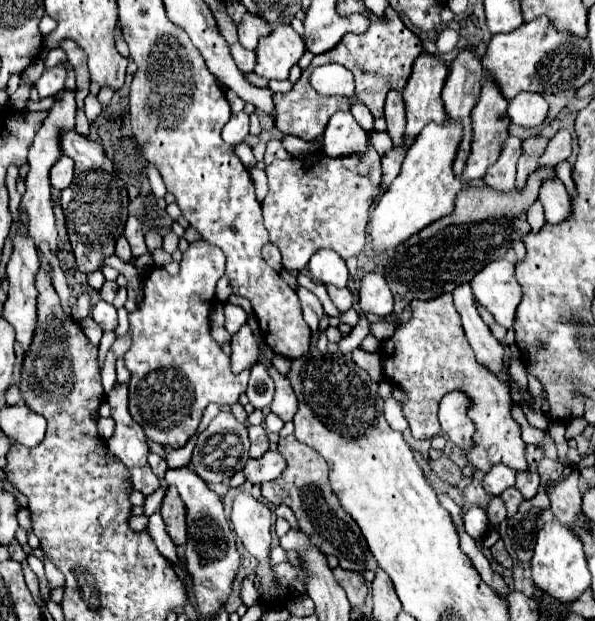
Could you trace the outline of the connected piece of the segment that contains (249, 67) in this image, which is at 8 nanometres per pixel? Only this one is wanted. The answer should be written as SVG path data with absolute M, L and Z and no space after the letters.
M235 44L235 46L231 46L231 54L241 72L245 72L245 74L253 72L253 68L255 68L255 52L253 50L245 50L241 44Z

